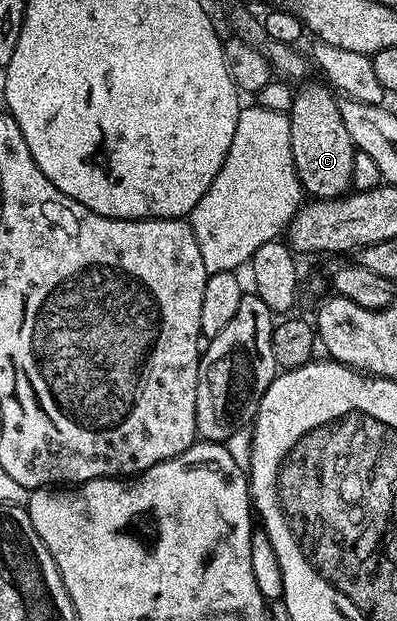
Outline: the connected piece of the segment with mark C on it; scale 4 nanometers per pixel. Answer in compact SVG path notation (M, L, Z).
M321 81L309 82L305 83L307 86L302 91L299 89L295 93L288 115L292 160L303 191L311 199L340 198L352 186L352 164L356 147L352 136L348 136L348 128L344 128L335 91Z

